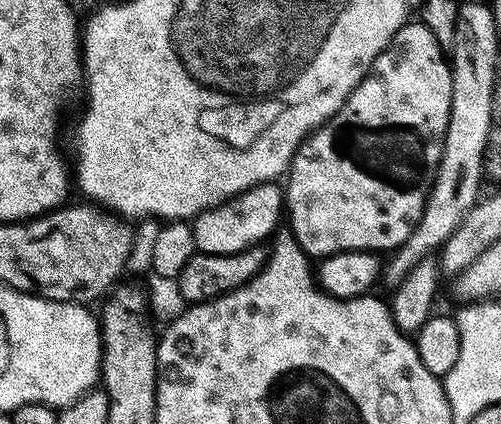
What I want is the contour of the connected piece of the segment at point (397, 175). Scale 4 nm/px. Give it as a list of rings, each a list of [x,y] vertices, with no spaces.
[[[421,22],[403,24],[401,30],[391,38],[390,45],[374,59],[373,64],[370,66],[369,74],[354,87],[352,94],[340,106],[340,110],[334,117],[326,121],[322,127],[315,128],[306,137],[305,142],[300,145],[297,154],[294,155],[294,160],[289,166],[288,175],[285,177],[285,180],[287,179],[286,184],[284,183],[284,212],[288,220],[290,216],[289,231],[296,238],[299,246],[305,250],[307,256],[325,258],[337,252],[377,252],[386,254],[391,250],[397,250],[402,247],[404,241],[417,228],[426,205],[426,199],[430,197],[430,188],[434,184],[434,179],[440,166],[451,106],[452,78],[450,77],[447,53],[436,42],[432,30],[428,30],[426,24]]]

